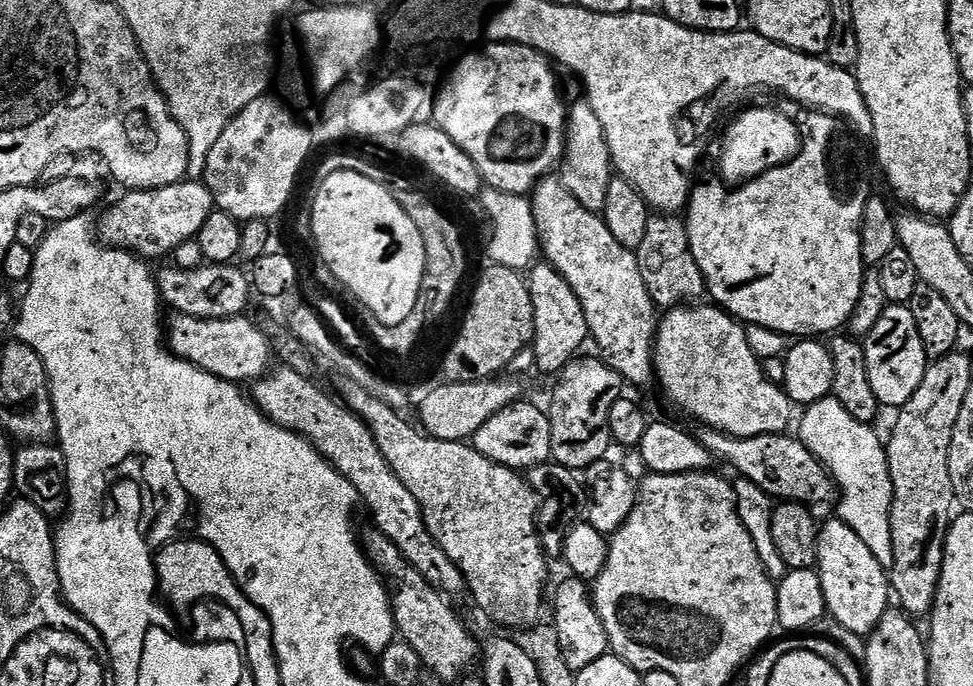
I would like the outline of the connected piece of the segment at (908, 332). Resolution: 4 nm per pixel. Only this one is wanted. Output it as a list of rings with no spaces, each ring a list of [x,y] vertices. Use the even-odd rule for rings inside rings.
[[[888,304],[885,312],[876,320],[876,325],[868,332],[868,337],[863,337],[864,353],[866,354],[866,374],[870,374],[870,390],[878,398],[878,402],[885,409],[899,410],[918,390],[922,378],[926,374],[930,358],[922,346],[922,338],[918,334],[918,322],[914,322],[911,307],[902,304]]]

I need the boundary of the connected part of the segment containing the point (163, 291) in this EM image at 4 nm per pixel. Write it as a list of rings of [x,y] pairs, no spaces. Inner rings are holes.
[[[208,264],[194,270],[184,271],[175,266],[157,271],[154,276],[161,301],[181,316],[193,316],[199,320],[228,320],[232,316],[245,315],[248,295],[254,289],[249,277],[243,276],[232,264]]]

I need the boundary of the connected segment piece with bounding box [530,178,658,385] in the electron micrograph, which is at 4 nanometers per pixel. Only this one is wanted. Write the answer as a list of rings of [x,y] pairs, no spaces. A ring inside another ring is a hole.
[[[556,178],[541,180],[530,196],[539,232],[539,247],[543,254],[548,255],[545,256],[547,263],[567,278],[574,294],[582,302],[588,334],[591,343],[596,343],[599,358],[623,376],[629,385],[653,383],[658,308],[650,298],[650,290],[646,290],[646,282],[642,282],[642,270],[638,270],[636,253],[622,246],[622,242],[610,234],[603,215],[586,210],[586,206],[582,206],[582,202],[578,202],[578,198],[574,198],[574,194],[570,194],[559,179],[552,179]]]

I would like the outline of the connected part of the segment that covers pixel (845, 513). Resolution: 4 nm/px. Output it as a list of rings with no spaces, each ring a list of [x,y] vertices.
[[[831,396],[805,407],[798,438],[823,462],[824,467],[831,473],[838,489],[839,502],[837,506],[839,506],[837,515],[839,519],[844,520],[858,534],[862,542],[870,548],[879,564],[885,570],[890,570],[894,560],[889,514],[893,502],[893,480],[890,478],[887,447],[874,429],[875,427],[860,423],[856,418],[851,417],[836,397]]]

